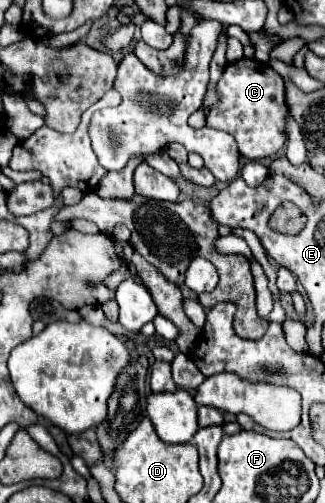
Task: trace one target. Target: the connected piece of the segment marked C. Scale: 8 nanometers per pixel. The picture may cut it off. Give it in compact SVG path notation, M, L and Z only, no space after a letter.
M252 58L228 62L224 66L222 78L218 80L218 92L222 94L222 100L214 108L210 108L206 124L232 134L242 156L246 156L248 160L260 160L276 156L284 148L288 136L288 106L284 94L284 78L278 72L274 72L268 64Z

